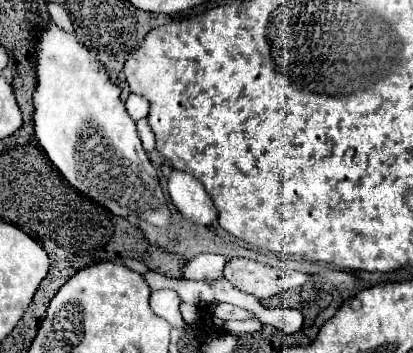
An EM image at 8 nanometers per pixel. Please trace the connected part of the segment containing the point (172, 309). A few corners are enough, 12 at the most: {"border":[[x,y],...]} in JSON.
{"border":[[170,289],[152,291],[150,307],[184,337],[180,297]]}

